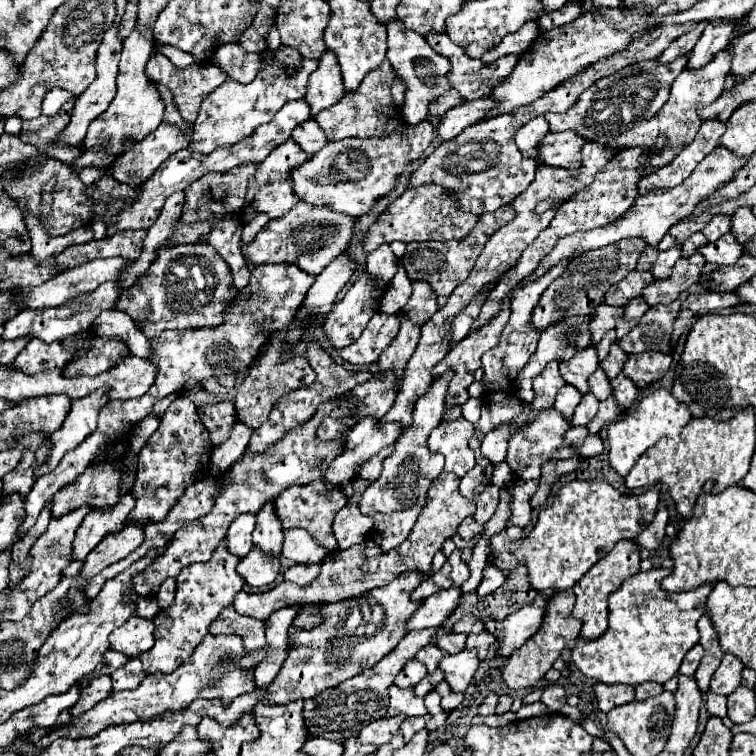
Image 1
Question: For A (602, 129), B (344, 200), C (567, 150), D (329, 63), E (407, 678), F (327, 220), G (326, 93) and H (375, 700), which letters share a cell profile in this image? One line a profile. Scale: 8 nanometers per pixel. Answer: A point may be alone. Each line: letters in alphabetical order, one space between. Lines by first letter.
A
B
C
D G
E
F
H

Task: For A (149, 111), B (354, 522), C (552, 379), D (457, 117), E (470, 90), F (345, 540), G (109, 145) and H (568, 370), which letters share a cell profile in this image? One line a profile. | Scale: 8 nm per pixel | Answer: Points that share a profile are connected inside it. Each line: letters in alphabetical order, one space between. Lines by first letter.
A G
B F
C
D
E
H

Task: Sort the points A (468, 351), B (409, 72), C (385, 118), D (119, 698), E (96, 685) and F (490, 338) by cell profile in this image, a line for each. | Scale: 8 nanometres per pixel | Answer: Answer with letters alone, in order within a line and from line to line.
A F
B
C
D
E

